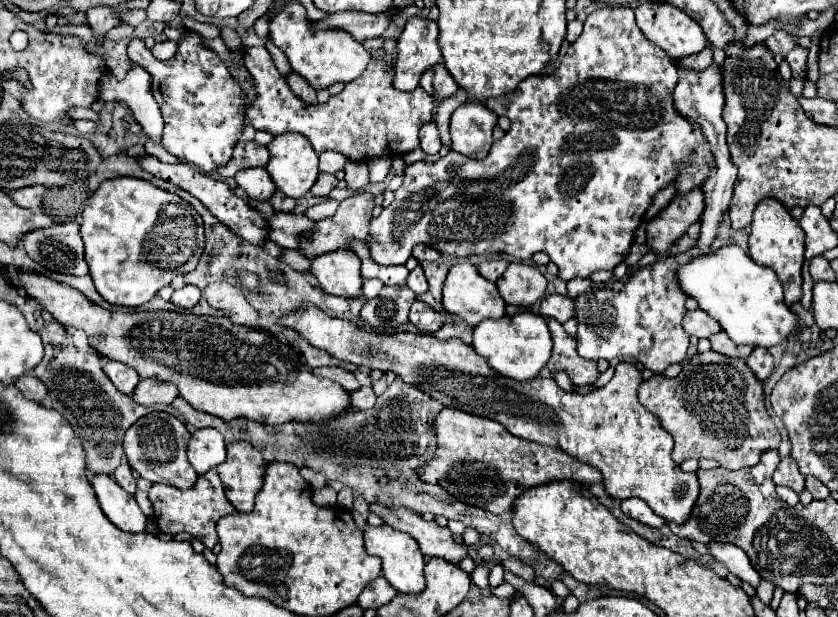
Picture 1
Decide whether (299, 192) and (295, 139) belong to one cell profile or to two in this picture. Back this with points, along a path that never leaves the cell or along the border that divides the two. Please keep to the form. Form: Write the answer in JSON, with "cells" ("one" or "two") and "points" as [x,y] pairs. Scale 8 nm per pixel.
{"cells":"one","points":[[292,173]]}

